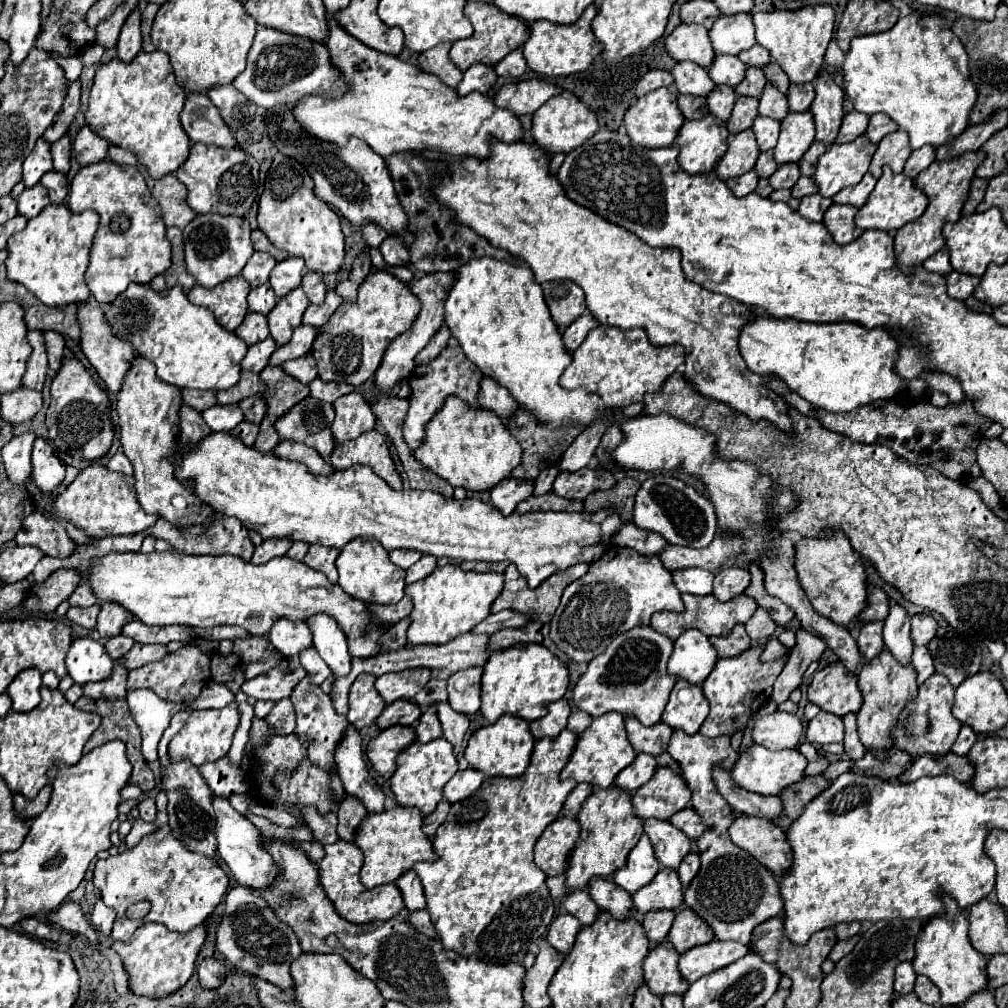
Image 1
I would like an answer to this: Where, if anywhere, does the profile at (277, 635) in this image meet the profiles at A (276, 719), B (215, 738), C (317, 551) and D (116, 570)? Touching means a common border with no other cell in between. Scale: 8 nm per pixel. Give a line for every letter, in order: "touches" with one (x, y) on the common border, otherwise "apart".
A: apart
B: apart
C: apart
D: touches (284, 617)

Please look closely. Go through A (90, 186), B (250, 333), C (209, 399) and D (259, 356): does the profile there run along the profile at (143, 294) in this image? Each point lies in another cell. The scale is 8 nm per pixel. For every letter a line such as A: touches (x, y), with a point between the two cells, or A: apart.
A: touches (126, 288)
B: touches (240, 338)
C: touches (199, 389)
D: touches (243, 357)

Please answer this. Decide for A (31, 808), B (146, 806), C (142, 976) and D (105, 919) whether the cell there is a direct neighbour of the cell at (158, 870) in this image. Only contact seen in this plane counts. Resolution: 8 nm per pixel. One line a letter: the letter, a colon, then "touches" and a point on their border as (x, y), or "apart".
A: apart
B: touches (156, 809)
C: touches (162, 925)
D: touches (113, 910)

